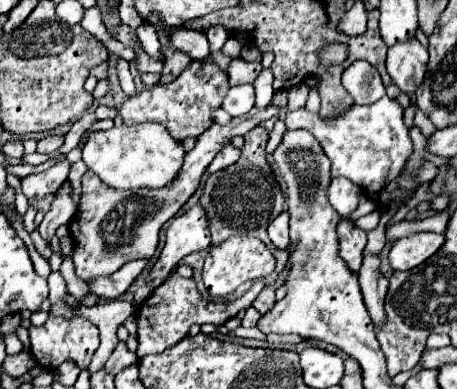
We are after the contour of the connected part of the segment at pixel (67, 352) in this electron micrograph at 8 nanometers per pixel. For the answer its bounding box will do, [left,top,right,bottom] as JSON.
[29,318,99,370]

